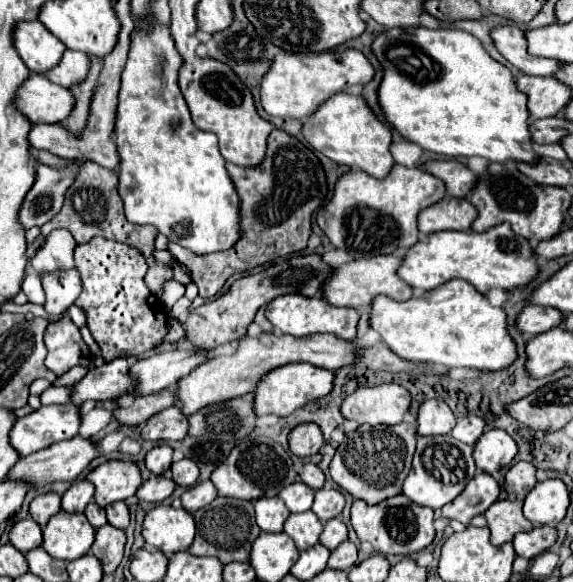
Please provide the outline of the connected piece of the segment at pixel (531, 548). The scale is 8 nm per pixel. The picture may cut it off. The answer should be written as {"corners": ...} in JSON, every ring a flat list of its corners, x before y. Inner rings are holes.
{"corners":[[537,526,531,532,519,532,513,538,513,546,517,556,523,556,527,560,543,554,549,550,557,540,557,530,553,526]]}

